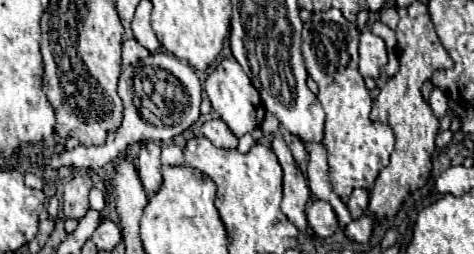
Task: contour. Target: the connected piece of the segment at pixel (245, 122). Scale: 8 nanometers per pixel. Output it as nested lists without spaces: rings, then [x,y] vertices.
[[[222,58],[222,62],[216,66],[216,70],[208,76],[204,90],[212,102],[212,108],[220,114],[220,118],[226,122],[226,126],[232,130],[234,136],[244,136],[246,132],[254,132],[260,128],[264,120],[264,106],[260,100],[258,90],[246,76],[246,72],[240,68],[240,64],[234,58]]]

